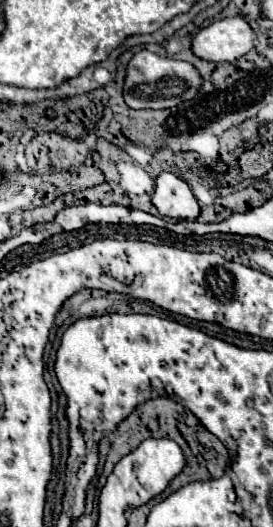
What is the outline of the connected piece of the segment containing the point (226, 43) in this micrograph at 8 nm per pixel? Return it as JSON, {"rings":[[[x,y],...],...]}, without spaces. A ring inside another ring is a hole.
{"rings":[[[226,17],[200,29],[192,37],[192,51],[204,61],[236,61],[254,47],[254,33],[250,25],[238,17]]]}

